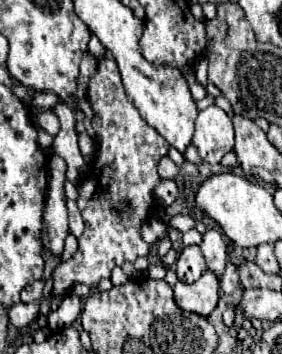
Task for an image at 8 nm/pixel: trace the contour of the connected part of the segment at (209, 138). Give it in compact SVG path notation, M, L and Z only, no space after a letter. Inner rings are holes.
M216 105L206 107L198 113L192 145L198 149L202 161L218 165L220 159L234 149L232 119Z

